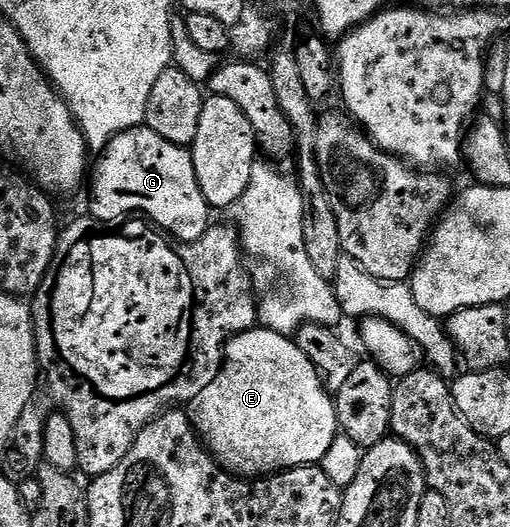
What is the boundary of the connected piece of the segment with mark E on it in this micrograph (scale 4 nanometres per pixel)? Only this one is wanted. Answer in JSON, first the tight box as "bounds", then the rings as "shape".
{"bounds":[187,325,339,477],"shape":[[[260,325],[251,331],[241,331],[225,344],[221,370],[211,381],[211,385],[207,385],[207,389],[203,389],[203,393],[199,393],[199,397],[195,397],[192,403],[188,404],[187,414],[189,422],[193,424],[194,431],[197,432],[201,442],[205,444],[209,454],[234,477],[268,477],[276,475],[279,471],[289,471],[293,467],[320,464],[321,458],[327,453],[327,449],[331,449],[331,441],[337,438],[339,434],[337,405],[334,396],[326,391],[324,383],[321,382],[321,374],[317,372],[315,365],[311,365],[311,361],[307,361],[303,349],[299,349],[297,342],[290,336],[269,331]]]}

